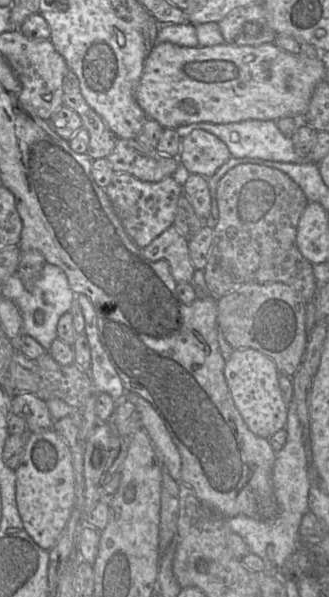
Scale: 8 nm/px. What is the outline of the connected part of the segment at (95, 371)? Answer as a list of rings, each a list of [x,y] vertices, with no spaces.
[[[79,294],[76,297],[83,313],[84,333],[91,349],[89,375],[94,385],[94,392],[96,394],[107,393],[116,403],[126,400],[122,380],[113,368],[103,347],[95,308],[87,296]]]

